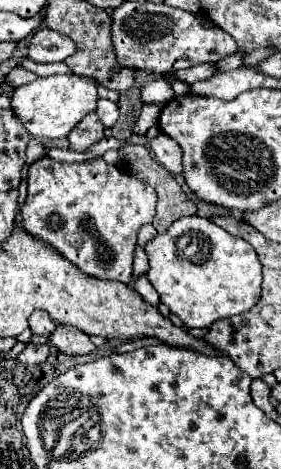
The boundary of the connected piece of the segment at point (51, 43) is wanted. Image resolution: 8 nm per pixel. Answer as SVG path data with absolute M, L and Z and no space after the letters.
M41 28L31 38L29 58L33 62L63 62L71 54L75 54L75 42L55 30Z

